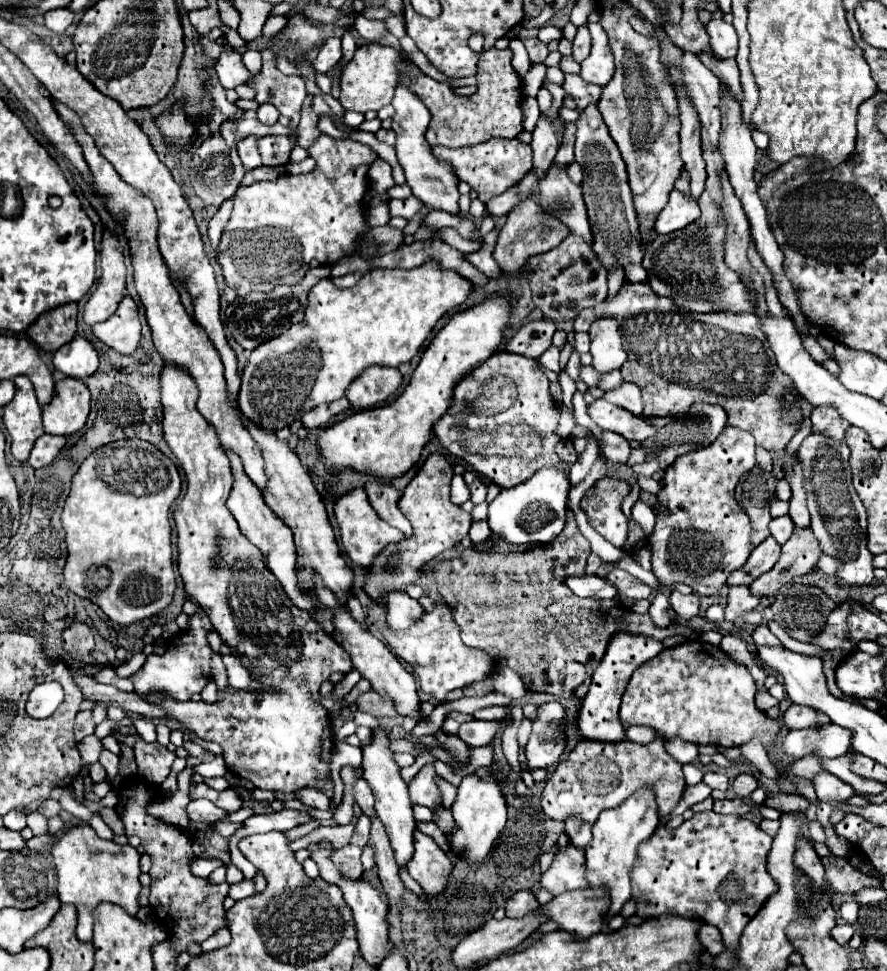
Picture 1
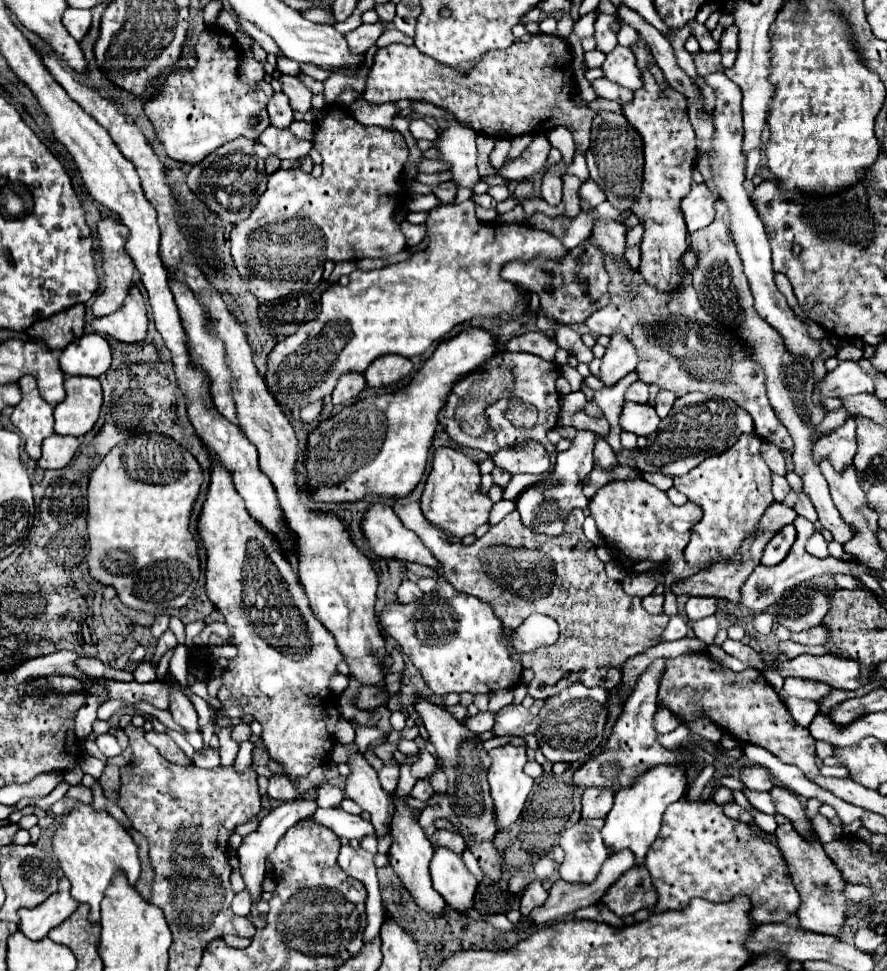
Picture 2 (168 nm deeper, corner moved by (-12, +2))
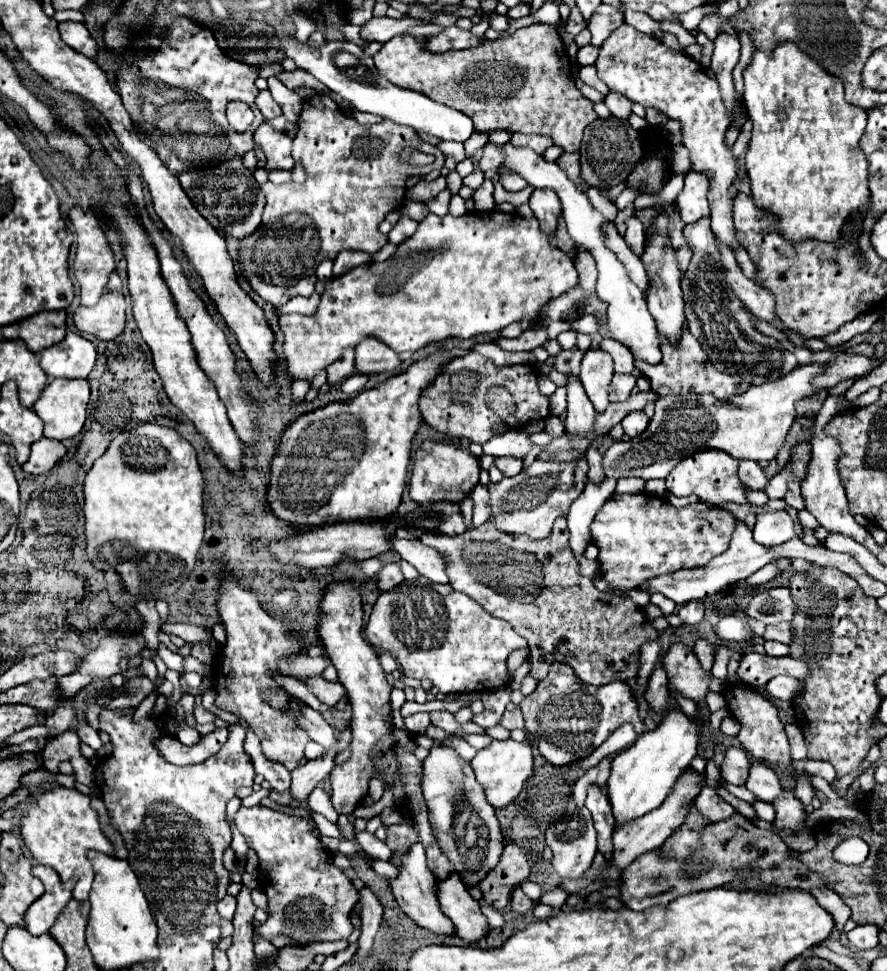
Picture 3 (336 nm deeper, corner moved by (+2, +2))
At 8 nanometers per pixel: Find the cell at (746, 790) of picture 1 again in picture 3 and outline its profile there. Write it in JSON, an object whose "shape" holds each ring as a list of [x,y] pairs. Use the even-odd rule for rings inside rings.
{"shape":[[[728,746],[720,772],[728,784],[744,786],[744,782],[748,778],[748,766],[750,766],[748,754],[740,746]]]}

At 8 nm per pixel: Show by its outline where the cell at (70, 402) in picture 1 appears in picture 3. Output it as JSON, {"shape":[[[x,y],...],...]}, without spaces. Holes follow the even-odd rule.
{"shape":[[[52,380],[34,404],[34,412],[44,422],[44,436],[66,440],[80,434],[86,420],[88,396],[88,380]]]}

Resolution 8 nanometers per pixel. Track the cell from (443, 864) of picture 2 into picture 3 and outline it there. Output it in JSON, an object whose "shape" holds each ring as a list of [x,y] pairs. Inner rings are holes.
{"shape":[[[456,872],[438,882],[438,902],[442,912],[454,922],[456,936],[464,940],[466,946],[476,946],[488,936],[488,920]]]}

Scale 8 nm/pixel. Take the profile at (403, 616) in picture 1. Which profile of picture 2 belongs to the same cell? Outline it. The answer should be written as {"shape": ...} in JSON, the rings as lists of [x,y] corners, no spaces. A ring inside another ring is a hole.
{"shape":[[[404,580],[400,584],[400,588],[398,588],[398,602],[400,604],[410,604],[410,602],[420,600],[420,598],[422,598],[422,592],[420,592],[420,588],[414,582]]]}

